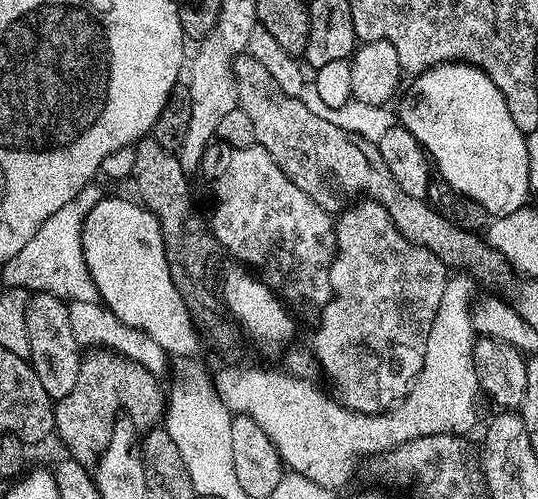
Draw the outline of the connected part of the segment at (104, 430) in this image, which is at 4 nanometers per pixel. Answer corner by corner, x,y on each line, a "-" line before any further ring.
113,352
87,353
72,392
54,404
54,429
57,437
62,437
63,444
70,449
69,457
84,467
93,467
123,412
139,428
157,427
163,421
168,405
167,391
164,386
162,390
158,382
161,382
159,375
124,356

